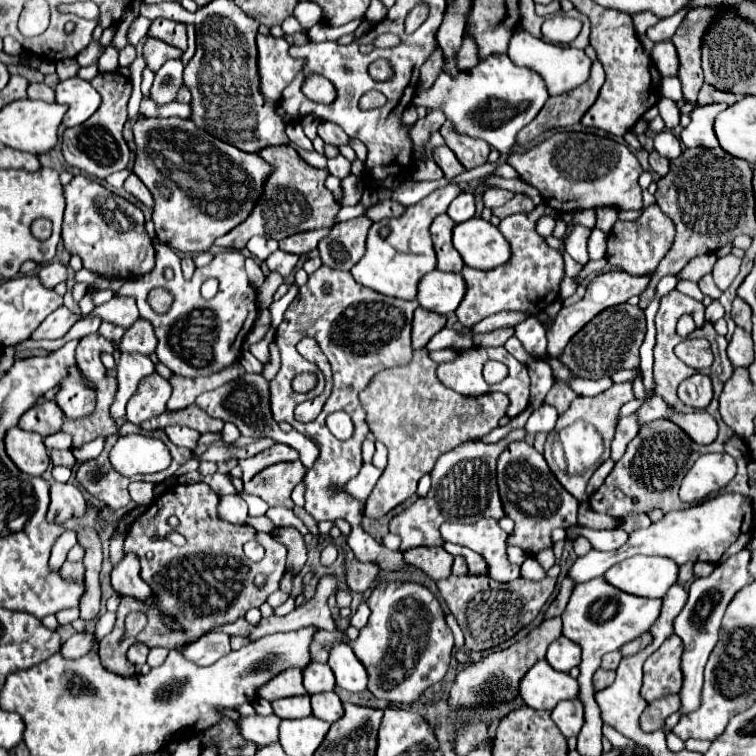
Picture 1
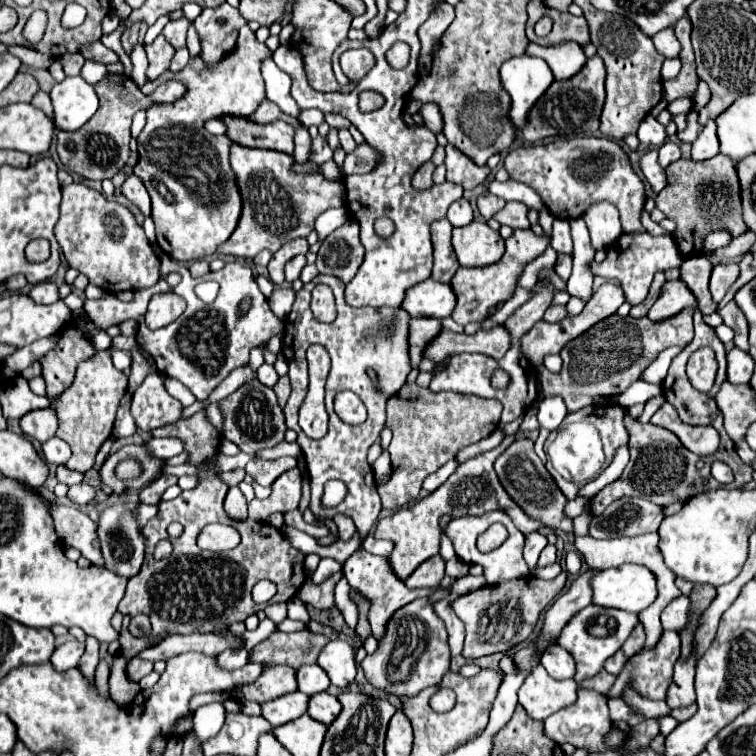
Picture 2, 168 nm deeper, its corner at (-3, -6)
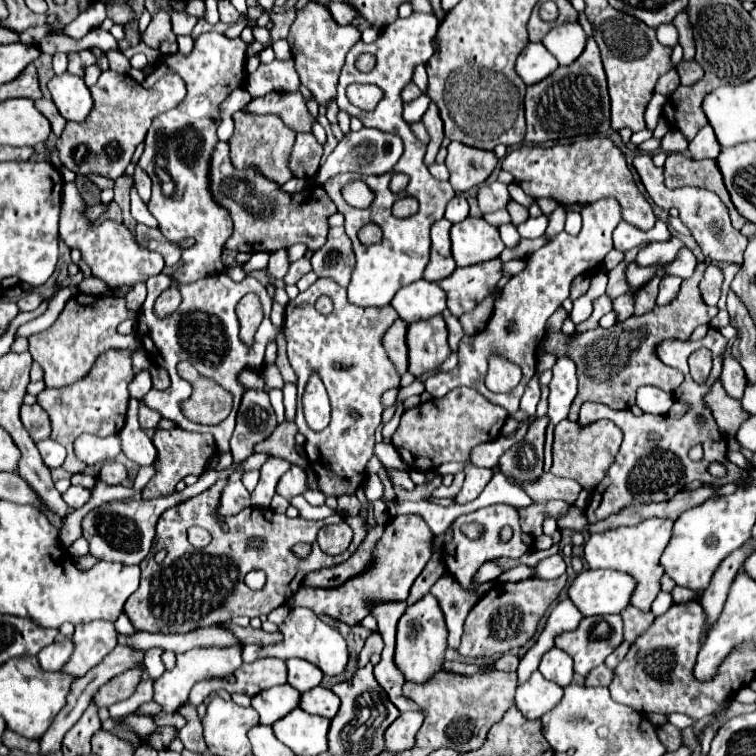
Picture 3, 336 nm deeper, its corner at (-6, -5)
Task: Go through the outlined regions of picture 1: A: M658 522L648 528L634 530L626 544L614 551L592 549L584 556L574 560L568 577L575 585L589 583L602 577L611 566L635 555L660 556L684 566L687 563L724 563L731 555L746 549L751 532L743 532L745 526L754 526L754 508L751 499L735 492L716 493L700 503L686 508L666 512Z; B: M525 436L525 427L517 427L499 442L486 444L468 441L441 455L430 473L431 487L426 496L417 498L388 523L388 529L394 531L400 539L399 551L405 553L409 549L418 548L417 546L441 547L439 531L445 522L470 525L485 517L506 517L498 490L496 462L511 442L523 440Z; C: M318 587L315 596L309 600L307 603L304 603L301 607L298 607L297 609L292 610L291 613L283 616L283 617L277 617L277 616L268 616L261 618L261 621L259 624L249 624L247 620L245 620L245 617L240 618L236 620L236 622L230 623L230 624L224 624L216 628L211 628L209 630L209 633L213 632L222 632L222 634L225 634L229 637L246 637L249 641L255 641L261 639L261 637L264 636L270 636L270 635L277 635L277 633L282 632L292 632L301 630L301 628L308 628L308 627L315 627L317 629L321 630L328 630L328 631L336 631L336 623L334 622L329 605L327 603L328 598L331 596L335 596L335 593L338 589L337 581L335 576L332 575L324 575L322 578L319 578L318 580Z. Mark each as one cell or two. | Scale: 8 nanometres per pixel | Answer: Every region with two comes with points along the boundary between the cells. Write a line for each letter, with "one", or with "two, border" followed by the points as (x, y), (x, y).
A: one
B: one
C: one

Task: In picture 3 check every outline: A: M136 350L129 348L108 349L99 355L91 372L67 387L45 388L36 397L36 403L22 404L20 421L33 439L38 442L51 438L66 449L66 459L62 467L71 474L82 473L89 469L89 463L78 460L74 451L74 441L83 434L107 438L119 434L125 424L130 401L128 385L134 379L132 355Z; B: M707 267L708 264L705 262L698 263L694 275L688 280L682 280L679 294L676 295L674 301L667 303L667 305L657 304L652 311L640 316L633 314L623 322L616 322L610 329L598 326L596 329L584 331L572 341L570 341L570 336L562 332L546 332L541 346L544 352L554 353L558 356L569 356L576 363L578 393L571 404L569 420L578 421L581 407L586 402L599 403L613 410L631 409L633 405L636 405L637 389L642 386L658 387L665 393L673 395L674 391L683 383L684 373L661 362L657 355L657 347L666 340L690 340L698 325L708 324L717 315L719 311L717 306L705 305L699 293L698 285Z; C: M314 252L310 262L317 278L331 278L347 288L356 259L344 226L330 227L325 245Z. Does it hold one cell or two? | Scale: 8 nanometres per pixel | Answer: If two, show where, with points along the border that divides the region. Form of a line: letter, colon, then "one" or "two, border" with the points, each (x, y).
A: two, border (36, 401), (48, 417), (51, 430), (50, 437)
B: one
C: one

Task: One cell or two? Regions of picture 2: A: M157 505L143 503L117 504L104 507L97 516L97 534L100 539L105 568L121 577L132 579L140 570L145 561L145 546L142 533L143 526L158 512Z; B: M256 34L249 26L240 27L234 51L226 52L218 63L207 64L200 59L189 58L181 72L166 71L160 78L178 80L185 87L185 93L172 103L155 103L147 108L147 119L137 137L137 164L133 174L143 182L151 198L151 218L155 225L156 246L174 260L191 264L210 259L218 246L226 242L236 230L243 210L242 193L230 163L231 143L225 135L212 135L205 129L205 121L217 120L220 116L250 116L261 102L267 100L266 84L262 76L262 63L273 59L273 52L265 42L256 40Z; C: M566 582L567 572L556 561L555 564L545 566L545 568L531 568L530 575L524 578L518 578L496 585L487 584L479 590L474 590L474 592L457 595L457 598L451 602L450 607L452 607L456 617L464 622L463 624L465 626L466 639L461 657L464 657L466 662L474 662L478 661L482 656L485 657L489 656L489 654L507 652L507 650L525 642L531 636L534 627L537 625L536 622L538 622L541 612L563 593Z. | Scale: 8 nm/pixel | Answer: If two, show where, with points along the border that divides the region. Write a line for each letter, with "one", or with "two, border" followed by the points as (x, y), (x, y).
A: two, border (137, 504), (132, 516), (135, 524), (141, 530)
B: one
C: two, border (563, 570), (552, 579), (542, 579), (535, 575), (530, 575)

